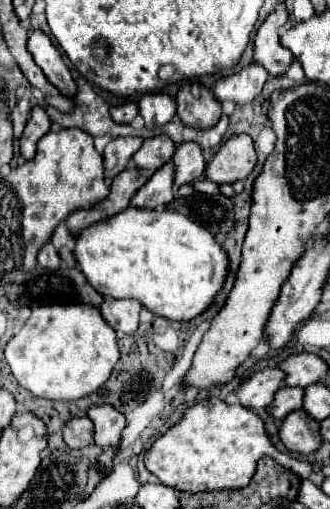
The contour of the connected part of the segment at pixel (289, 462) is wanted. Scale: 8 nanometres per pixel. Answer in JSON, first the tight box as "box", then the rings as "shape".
{"box":[146,397,313,491],"shape":[[[212,397],[192,405],[180,423],[170,427],[152,447],[146,451],[146,469],[154,473],[164,485],[176,491],[222,491],[242,489],[256,473],[260,457],[272,455],[284,468],[293,471],[302,480],[313,472],[312,465],[289,454],[281,453],[272,445],[264,421],[242,405],[226,405]]]}

